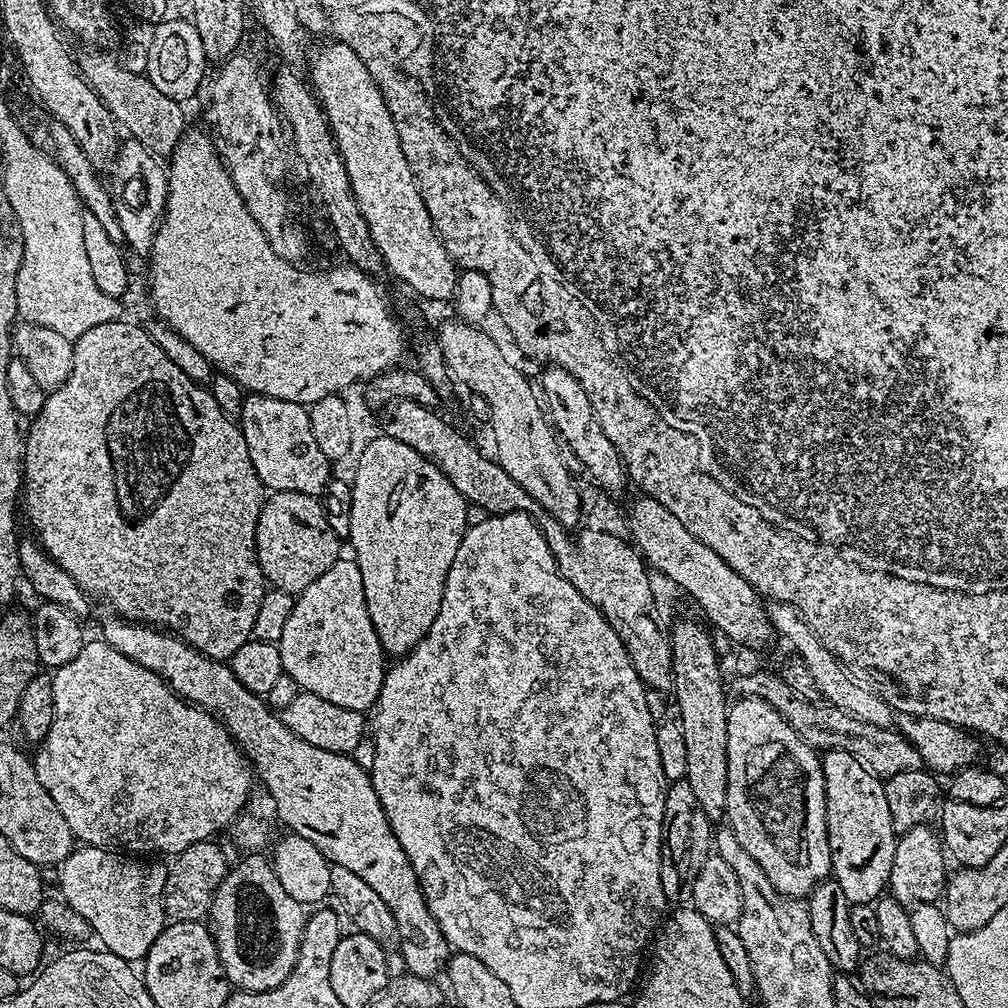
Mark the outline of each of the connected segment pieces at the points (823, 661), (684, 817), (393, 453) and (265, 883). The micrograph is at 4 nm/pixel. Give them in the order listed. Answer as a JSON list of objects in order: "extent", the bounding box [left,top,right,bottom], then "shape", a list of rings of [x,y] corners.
[{"extent":[768,601,893,727],"shape":[[[773,601],[768,607],[769,620],[775,633],[784,636],[789,644],[797,651],[797,657],[802,659],[812,675],[813,682],[818,686],[821,697],[833,708],[842,709],[860,721],[870,722],[874,726],[891,727],[893,707],[878,694],[858,684],[847,672],[845,665],[840,663],[831,650],[821,642],[811,626],[802,619],[796,608],[788,603]]]},{"extent":[659,779,713,904],"shape":[[[687,779],[673,781],[665,791],[663,850],[659,868],[662,890],[669,903],[686,904],[691,901],[694,879],[711,853],[713,838],[712,822],[706,818]]]},{"extent":[347,434,468,658],"shape":[[[380,434],[377,440],[372,440],[360,452],[360,461],[356,464],[356,473],[350,476],[352,493],[354,494],[354,506],[350,510],[350,534],[347,539],[352,543],[351,555],[356,561],[358,570],[362,570],[362,590],[366,594],[366,606],[370,610],[370,622],[374,622],[374,630],[382,642],[385,653],[393,657],[403,658],[414,650],[422,642],[422,638],[434,626],[434,618],[438,618],[438,606],[442,606],[442,594],[444,593],[444,583],[446,574],[450,574],[450,566],[454,566],[454,554],[458,554],[458,546],[462,542],[464,533],[468,531],[468,501],[454,490],[450,478],[442,474],[442,470],[434,463],[428,460],[418,450],[410,450],[406,442],[398,442],[394,438]]]},{"extent":[206,854,305,992],"shape":[[[248,854],[222,878],[206,917],[229,985],[242,992],[274,990],[290,978],[304,933],[305,905],[294,902],[263,855]]]}]

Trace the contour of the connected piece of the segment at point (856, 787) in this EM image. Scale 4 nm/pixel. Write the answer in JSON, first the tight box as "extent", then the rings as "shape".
{"extent":[823,750,898,904],"shape":[[[842,750],[823,753],[826,790],[826,830],[830,842],[831,879],[842,886],[846,898],[854,904],[871,904],[888,887],[890,866],[898,833],[890,818],[884,781],[875,776],[857,756]]]}

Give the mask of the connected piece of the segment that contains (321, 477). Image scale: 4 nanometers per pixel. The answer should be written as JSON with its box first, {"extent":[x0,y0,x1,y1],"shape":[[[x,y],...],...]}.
{"extent":[240,394,333,498],"shape":[[[248,394],[244,397],[240,433],[246,438],[246,450],[250,450],[250,462],[269,493],[297,492],[317,498],[323,497],[333,479],[333,465],[315,442],[311,430],[309,409],[298,402],[282,402],[282,398],[270,398]]]}

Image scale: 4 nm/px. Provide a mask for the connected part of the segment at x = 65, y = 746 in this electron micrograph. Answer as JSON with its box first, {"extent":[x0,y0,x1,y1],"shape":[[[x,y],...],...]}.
{"extent":[34,638,254,853],"shape":[[[96,638],[96,640],[89,639],[82,646],[82,650],[78,650],[78,658],[74,658],[74,662],[66,662],[66,666],[55,669],[51,677],[54,686],[54,714],[48,733],[44,735],[43,740],[39,741],[37,748],[40,749],[37,750],[36,756],[34,755],[38,782],[46,786],[46,794],[50,794],[50,798],[54,800],[112,800],[112,824],[120,824],[116,816],[124,816],[124,820],[132,824],[132,832],[128,832],[128,836],[132,836],[132,840],[128,840],[128,844],[132,844],[128,850],[129,853],[181,852],[186,850],[186,846],[194,846],[194,842],[213,839],[217,835],[215,832],[220,832],[223,828],[225,831],[237,815],[245,811],[244,803],[252,792],[252,780],[254,784],[254,769],[248,757],[240,751],[239,744],[232,739],[222,721],[217,720],[212,713],[201,708],[200,705],[189,704],[188,701],[176,695],[159,672],[146,670],[146,666],[126,658],[126,654],[118,654],[118,650],[114,650],[114,646],[107,644],[103,638]]]}

